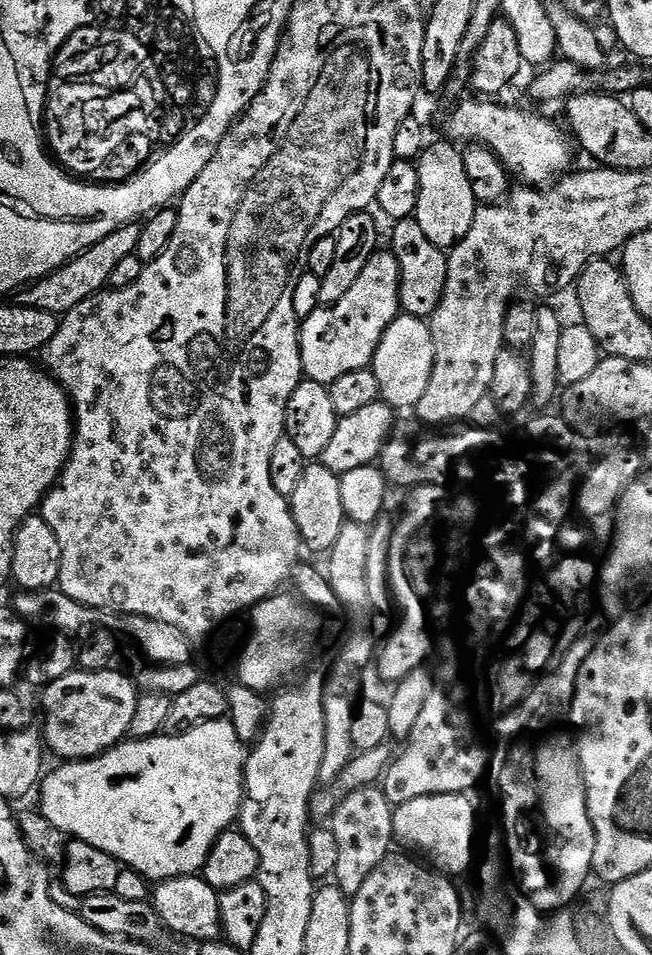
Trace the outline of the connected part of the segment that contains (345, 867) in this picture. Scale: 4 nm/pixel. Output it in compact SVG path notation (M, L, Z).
M380 786L359 788L358 790L348 793L348 795L340 801L340 805L334 810L334 814L330 818L330 827L334 834L334 842L338 842L338 866L334 873L334 884L335 887L342 890L344 896L349 898L356 896L358 890L362 890L362 882L366 882L366 878L370 878L373 870L393 851L393 811L394 806L386 798L383 787Z

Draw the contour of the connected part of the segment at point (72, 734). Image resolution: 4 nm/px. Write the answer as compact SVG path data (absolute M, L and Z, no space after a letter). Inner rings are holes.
M73 670L66 678L58 678L58 682L43 689L44 696L44 728L42 740L49 753L57 752L64 762L89 760L109 752L115 744L121 743L128 736L130 722L134 719L134 706L138 695L138 684L135 679L123 676L117 670L107 672L86 672Z

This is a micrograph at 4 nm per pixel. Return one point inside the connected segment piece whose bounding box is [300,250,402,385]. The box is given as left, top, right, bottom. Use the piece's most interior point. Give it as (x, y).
(336, 339)

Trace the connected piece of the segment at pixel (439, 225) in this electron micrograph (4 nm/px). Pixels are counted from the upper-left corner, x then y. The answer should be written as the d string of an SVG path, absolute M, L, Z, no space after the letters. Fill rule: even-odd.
M429 143L418 157L420 189L414 219L434 246L451 250L459 240L466 238L466 234L470 234L470 222L474 222L478 205L474 189L470 187L470 178L466 178L463 151L455 143L443 143Z

